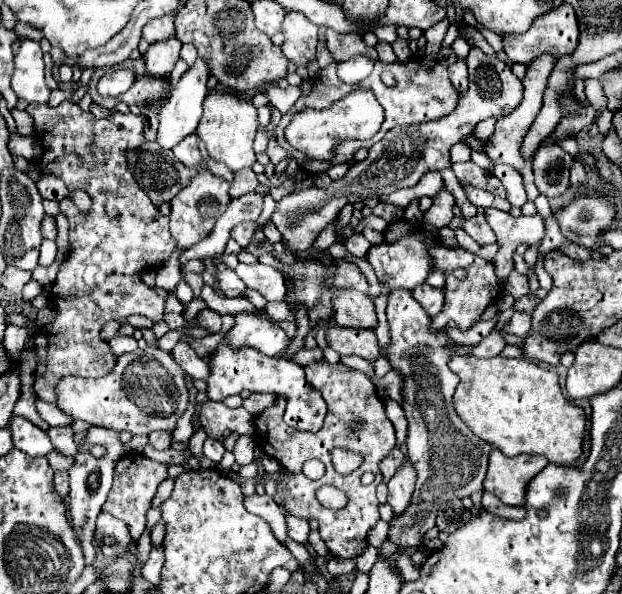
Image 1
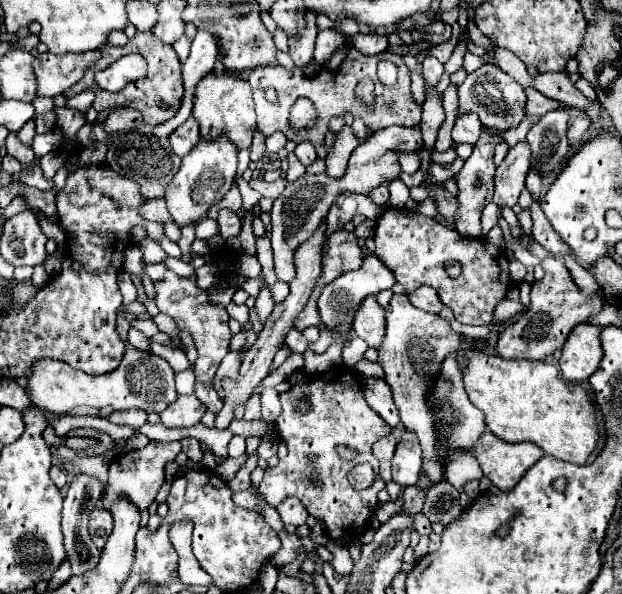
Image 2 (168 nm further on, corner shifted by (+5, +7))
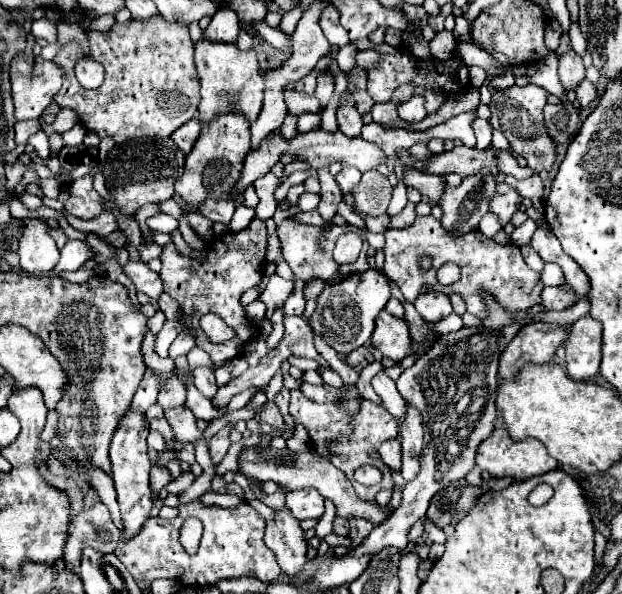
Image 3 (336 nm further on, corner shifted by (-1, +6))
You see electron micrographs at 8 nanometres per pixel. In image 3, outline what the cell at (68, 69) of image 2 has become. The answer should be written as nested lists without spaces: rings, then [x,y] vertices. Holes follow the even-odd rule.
[[[17,56],[11,62],[11,94],[15,102],[15,120],[29,120],[43,114],[61,90],[65,72],[53,60],[33,64],[31,56]]]

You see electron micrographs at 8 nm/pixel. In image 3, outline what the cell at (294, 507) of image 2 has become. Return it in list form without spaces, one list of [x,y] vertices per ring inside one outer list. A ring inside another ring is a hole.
[[[295,490],[287,492],[287,510],[297,518],[317,520],[323,514],[323,496],[317,490]]]

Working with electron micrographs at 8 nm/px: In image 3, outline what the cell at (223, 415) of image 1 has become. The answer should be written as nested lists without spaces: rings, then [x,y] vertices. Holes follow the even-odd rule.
[[[195,368],[193,370],[193,376],[195,376],[195,388],[207,396],[207,398],[213,398],[217,394],[217,384],[215,384],[215,376],[213,376],[213,368]]]

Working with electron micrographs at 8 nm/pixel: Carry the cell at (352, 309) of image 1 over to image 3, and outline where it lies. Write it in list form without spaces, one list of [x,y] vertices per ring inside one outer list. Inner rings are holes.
[[[381,310],[375,320],[371,346],[377,348],[385,358],[391,358],[391,360],[405,358],[409,336],[407,336],[407,324],[403,322],[403,318],[395,318],[389,312]]]

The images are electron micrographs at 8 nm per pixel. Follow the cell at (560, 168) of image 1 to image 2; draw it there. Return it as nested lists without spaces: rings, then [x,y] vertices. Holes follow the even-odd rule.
[[[559,107],[555,111],[545,113],[539,123],[535,123],[527,135],[527,143],[531,147],[531,165],[541,175],[551,175],[561,169],[569,155],[567,141],[567,123],[571,115],[567,109]]]

